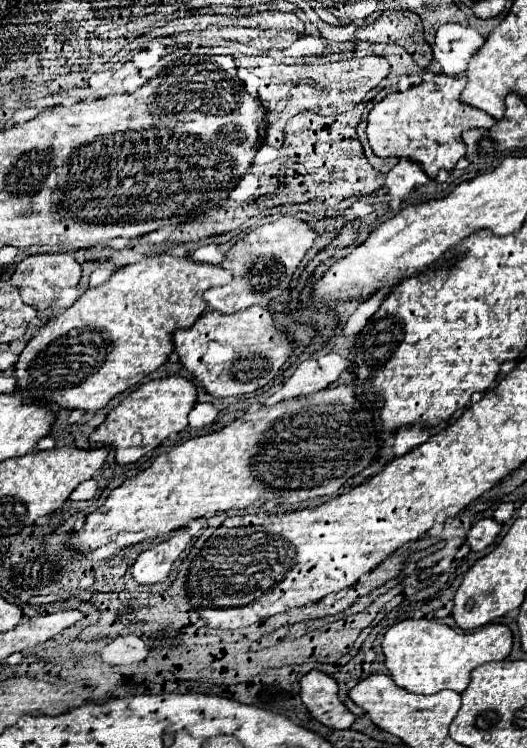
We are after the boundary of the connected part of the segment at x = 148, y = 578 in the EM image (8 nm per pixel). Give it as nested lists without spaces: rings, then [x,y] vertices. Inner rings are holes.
[[[187,530],[179,532],[177,536],[145,550],[139,554],[139,558],[135,560],[131,572],[133,578],[139,584],[155,584],[155,582],[163,582],[171,570],[173,570],[173,562],[175,558],[187,548],[191,536]]]

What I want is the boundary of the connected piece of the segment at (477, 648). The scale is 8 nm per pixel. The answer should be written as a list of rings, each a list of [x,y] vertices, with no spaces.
[[[407,618],[387,630],[381,648],[385,654],[385,666],[397,686],[415,694],[435,694],[445,688],[461,694],[469,684],[473,668],[485,662],[505,660],[509,656],[511,630],[505,624],[487,624],[475,632],[457,632],[447,624],[427,618]]]

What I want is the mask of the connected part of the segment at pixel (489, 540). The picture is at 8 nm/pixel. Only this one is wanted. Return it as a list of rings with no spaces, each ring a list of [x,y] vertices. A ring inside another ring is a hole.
[[[483,518],[479,522],[475,522],[471,526],[471,530],[467,532],[467,544],[471,546],[471,550],[485,550],[487,546],[491,546],[497,536],[501,532],[501,524],[495,522],[493,518]]]

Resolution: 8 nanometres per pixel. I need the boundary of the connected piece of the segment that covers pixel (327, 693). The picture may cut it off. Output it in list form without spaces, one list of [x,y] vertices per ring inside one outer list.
[[[311,670],[301,678],[301,700],[321,724],[329,728],[351,728],[355,716],[345,708],[337,696],[337,682],[319,670]]]

